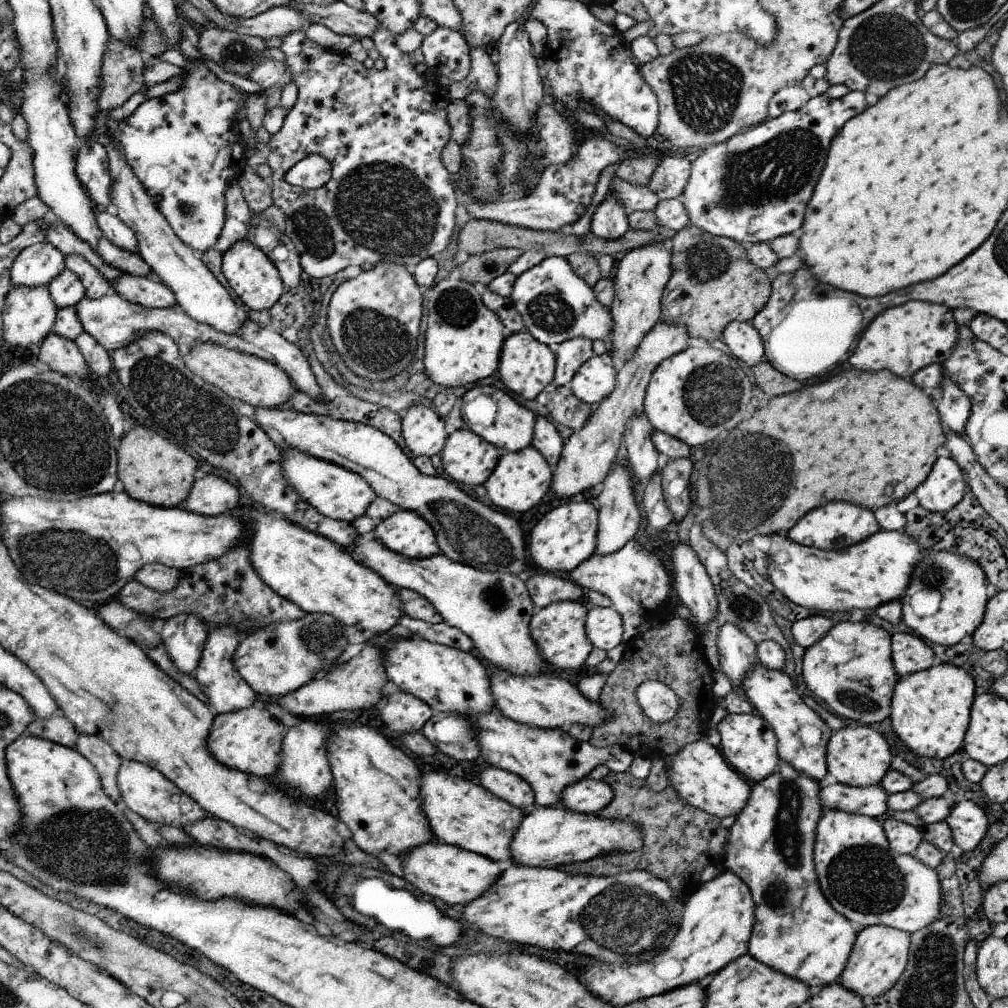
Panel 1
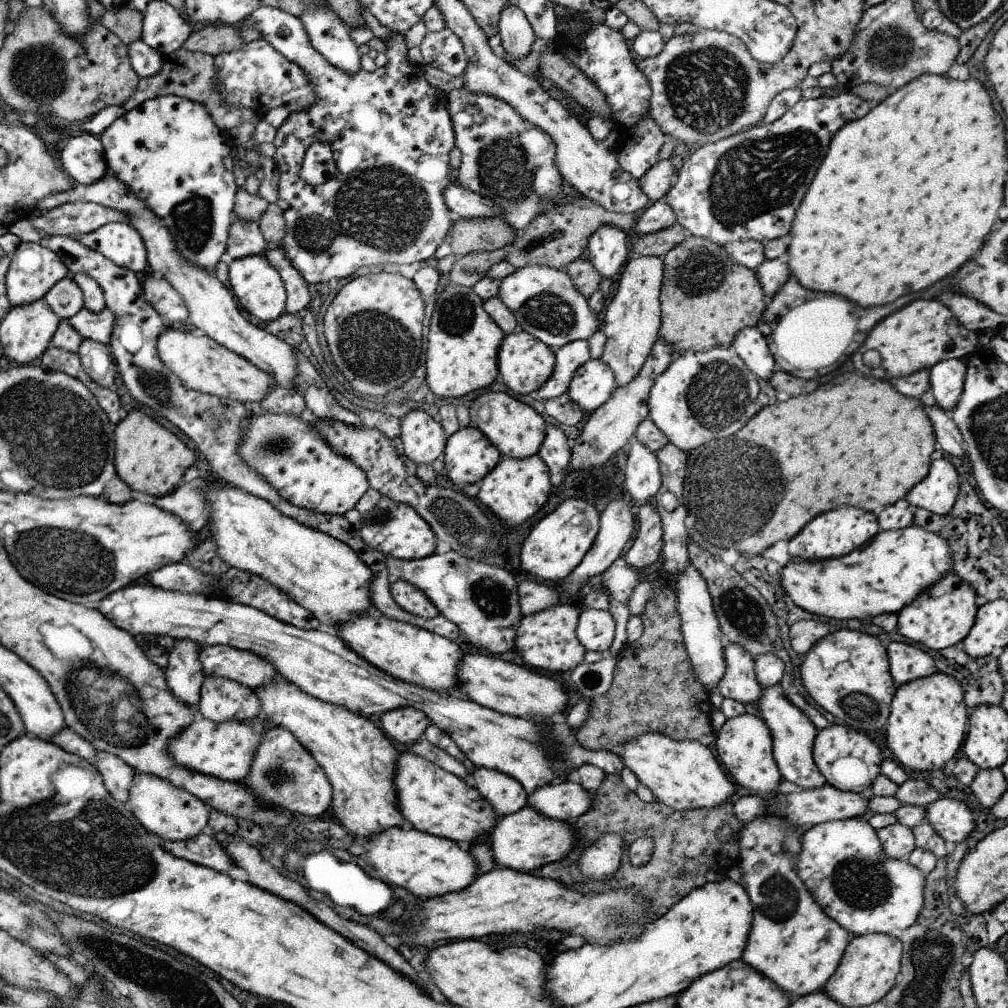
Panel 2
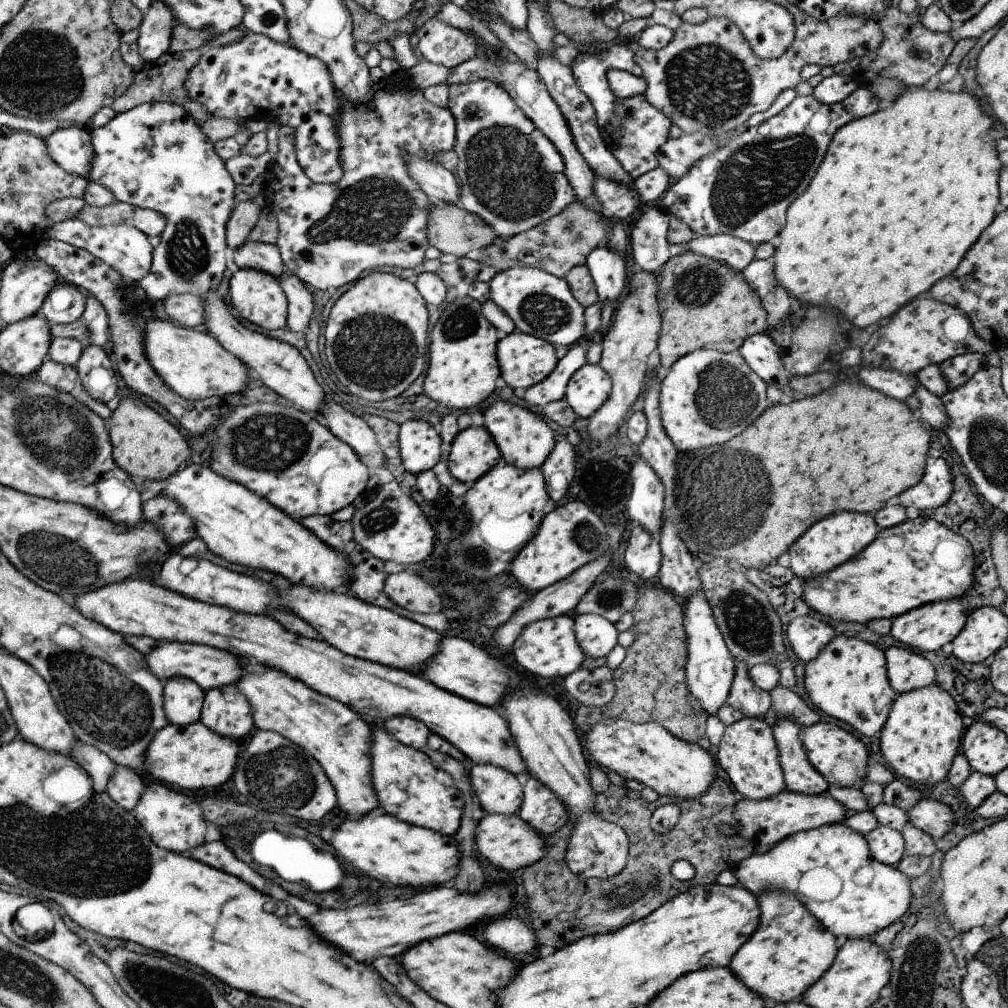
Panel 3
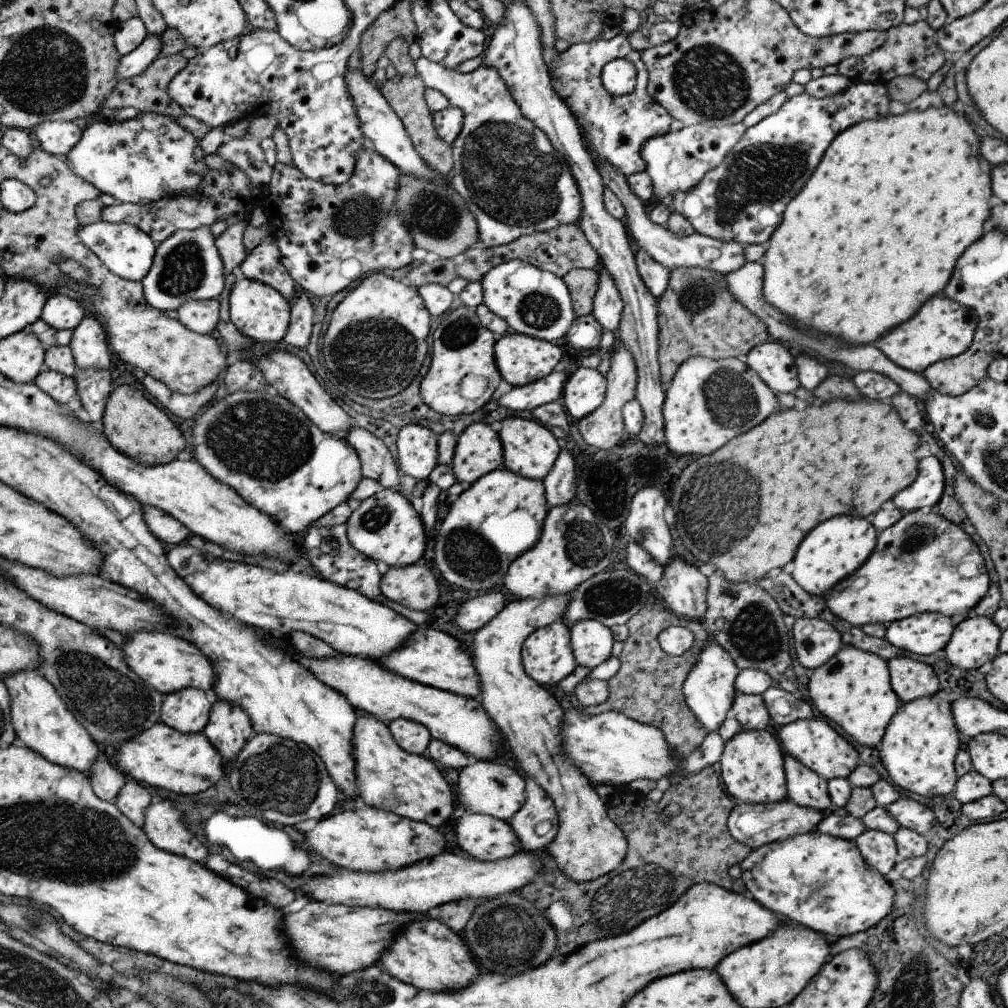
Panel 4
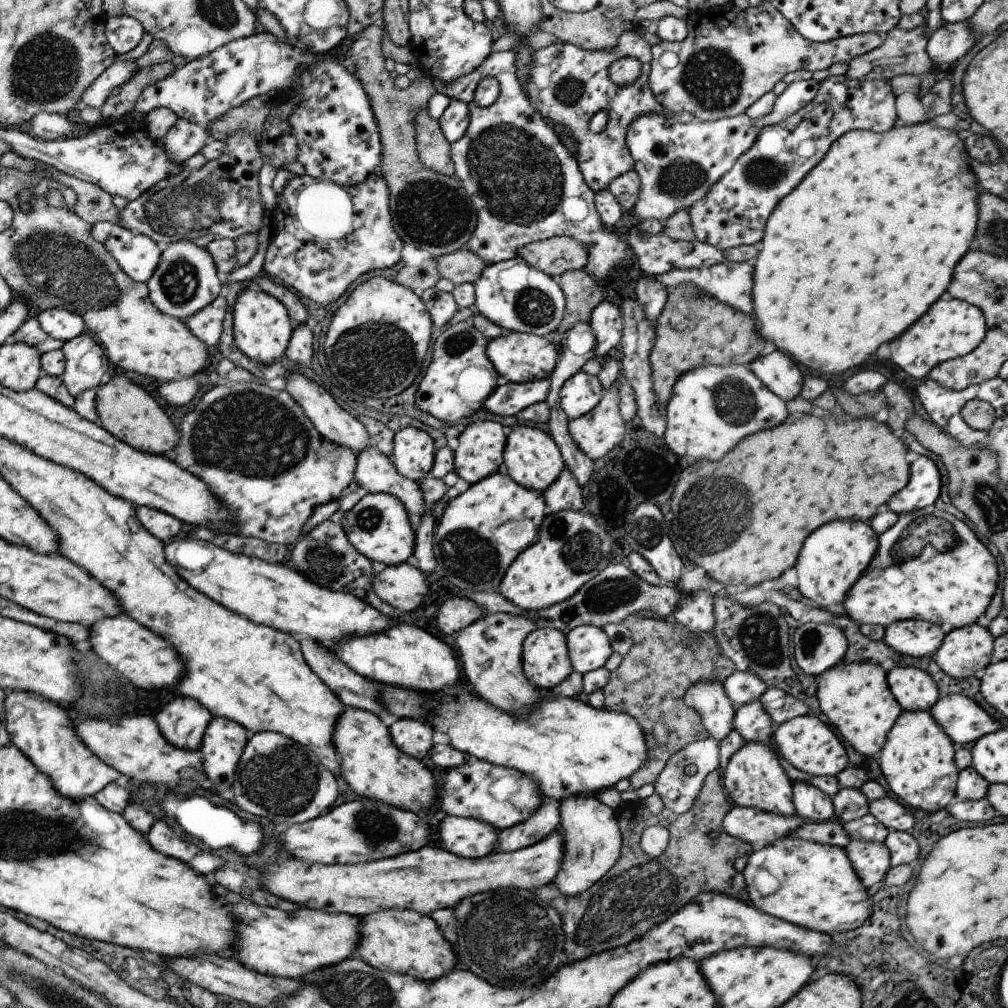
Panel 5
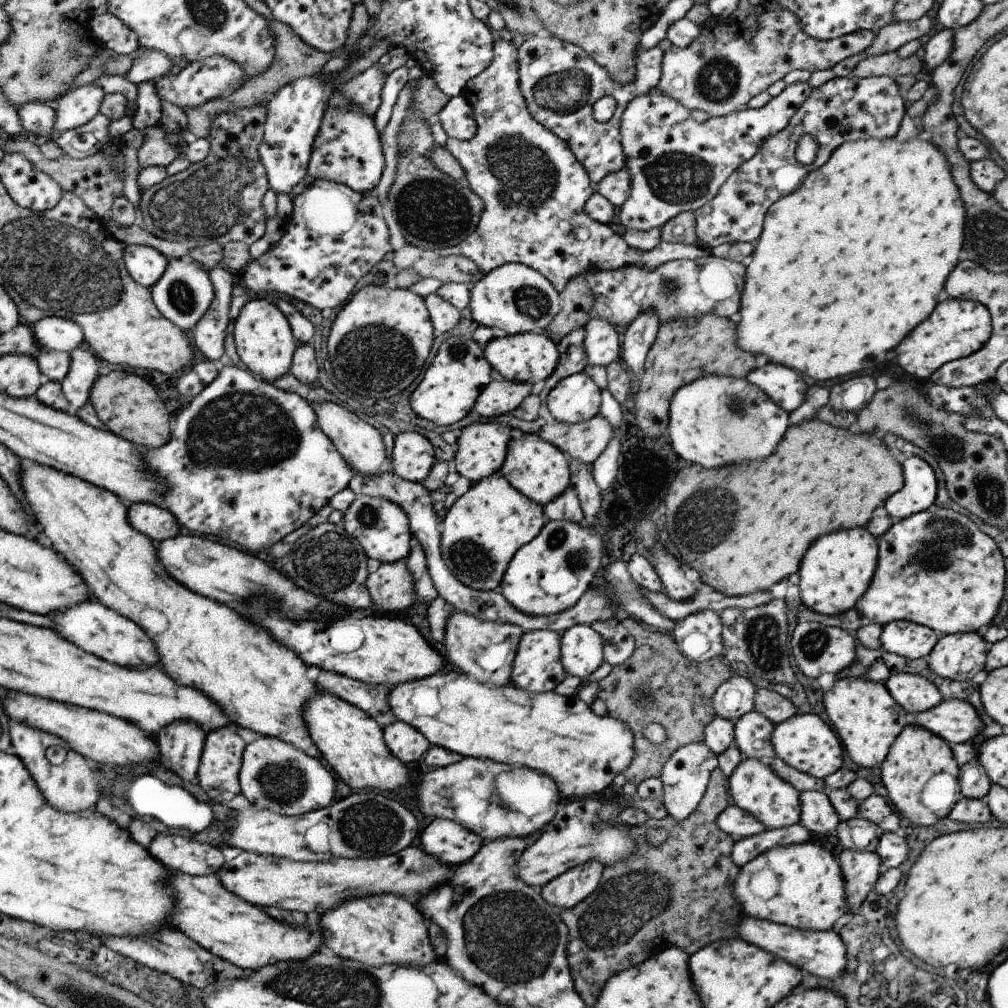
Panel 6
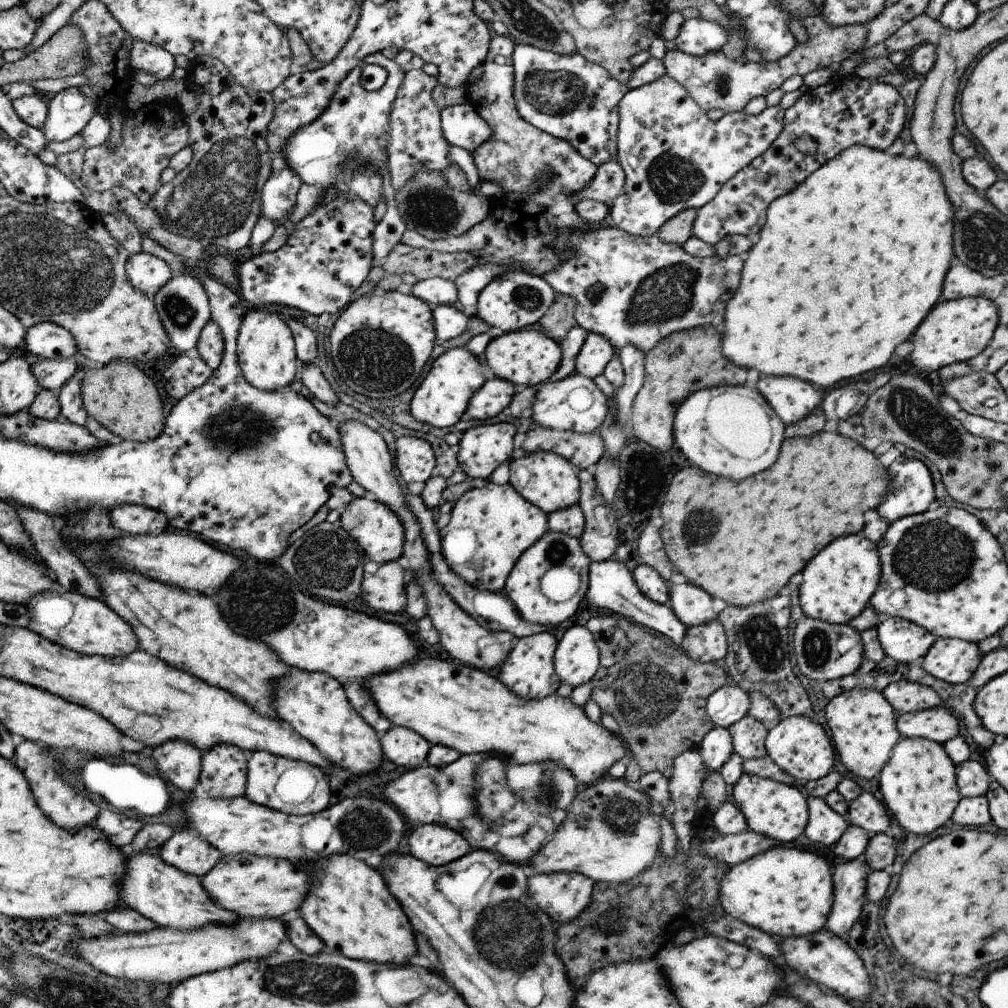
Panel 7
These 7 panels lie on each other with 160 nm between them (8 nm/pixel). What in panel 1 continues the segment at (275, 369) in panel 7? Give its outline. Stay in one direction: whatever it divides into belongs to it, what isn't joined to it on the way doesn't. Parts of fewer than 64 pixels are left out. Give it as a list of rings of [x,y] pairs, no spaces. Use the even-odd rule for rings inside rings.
[[[248,239],[237,240],[230,248],[226,249],[221,260],[221,267],[229,282],[229,289],[239,305],[245,309],[268,310],[277,304],[281,294],[284,293],[284,280],[281,278],[276,263],[271,260],[269,252],[250,243]]]

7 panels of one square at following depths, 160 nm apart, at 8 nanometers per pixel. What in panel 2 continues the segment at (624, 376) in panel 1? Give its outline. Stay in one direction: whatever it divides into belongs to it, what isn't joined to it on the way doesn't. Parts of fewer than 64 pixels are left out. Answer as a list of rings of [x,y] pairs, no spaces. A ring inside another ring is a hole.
[[[659,338],[654,343],[640,372],[626,386],[614,389],[610,398],[602,406],[593,410],[590,418],[584,424],[582,433],[574,440],[574,446],[571,448],[570,472],[574,470],[592,470],[596,466],[606,464],[610,460],[610,456],[616,454],[616,450],[624,448],[634,438],[638,425],[649,416],[647,402],[656,377],[668,368],[675,356],[673,346]]]

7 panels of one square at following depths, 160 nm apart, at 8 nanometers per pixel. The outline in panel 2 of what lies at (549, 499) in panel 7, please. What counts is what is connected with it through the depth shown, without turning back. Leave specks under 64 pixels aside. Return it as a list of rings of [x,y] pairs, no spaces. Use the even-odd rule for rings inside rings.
[[[484,392],[480,394],[469,406],[470,422],[469,426],[482,431],[482,434],[499,450],[502,457],[513,459],[525,459],[533,454],[537,454],[542,441],[544,440],[546,422],[542,415],[538,414],[532,407],[516,400],[506,392]]]

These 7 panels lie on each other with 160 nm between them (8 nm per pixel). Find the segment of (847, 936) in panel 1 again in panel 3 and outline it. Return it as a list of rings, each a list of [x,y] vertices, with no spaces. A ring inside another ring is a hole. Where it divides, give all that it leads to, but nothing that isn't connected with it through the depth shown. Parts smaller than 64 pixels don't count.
[[[767,887],[756,896],[761,912],[758,928],[736,951],[729,967],[750,990],[762,996],[768,1007],[802,1000],[805,992],[832,966],[839,949],[836,937],[821,927],[794,893]]]

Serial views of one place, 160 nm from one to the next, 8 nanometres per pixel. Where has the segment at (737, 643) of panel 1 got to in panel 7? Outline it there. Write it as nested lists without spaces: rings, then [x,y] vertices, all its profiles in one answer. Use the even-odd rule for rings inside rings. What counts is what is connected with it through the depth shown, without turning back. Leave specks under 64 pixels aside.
[[[747,714],[728,729],[733,740],[734,752],[743,759],[759,759],[767,754],[765,740],[768,731],[761,721]]]

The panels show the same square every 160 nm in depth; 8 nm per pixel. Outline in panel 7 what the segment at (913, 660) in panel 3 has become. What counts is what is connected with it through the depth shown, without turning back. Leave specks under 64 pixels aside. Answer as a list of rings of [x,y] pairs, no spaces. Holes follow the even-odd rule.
[[[892,681],[882,692],[898,714],[913,713],[943,706],[934,689],[916,681]]]

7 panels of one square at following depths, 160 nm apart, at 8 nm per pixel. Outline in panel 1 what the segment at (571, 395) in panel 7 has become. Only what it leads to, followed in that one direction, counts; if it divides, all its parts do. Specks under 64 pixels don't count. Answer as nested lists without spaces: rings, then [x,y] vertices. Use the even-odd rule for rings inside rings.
[[[609,352],[592,355],[578,369],[568,386],[578,400],[595,407],[614,390],[617,371],[618,364]]]

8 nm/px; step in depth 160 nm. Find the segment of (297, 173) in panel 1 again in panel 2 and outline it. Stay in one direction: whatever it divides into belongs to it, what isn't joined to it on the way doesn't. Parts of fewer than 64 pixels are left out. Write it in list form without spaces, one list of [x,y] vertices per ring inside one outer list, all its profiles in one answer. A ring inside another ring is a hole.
[[[315,142],[310,145],[300,170],[300,178],[313,187],[323,185],[337,175],[332,149],[328,144]]]

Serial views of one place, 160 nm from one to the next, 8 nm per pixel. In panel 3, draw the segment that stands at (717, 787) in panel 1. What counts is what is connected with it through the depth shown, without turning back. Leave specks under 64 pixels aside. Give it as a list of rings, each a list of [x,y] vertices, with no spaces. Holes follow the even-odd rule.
[[[612,719],[603,723],[596,723],[585,735],[583,744],[590,751],[590,756],[598,764],[598,768],[606,771],[614,771],[622,776],[624,780],[638,780],[645,787],[655,790],[659,796],[669,796],[681,799],[700,798],[712,786],[714,779],[718,776],[718,769],[714,765],[716,760],[708,751],[704,750],[699,744],[689,743],[680,740],[670,734],[663,726],[658,723],[633,723],[620,719]]]

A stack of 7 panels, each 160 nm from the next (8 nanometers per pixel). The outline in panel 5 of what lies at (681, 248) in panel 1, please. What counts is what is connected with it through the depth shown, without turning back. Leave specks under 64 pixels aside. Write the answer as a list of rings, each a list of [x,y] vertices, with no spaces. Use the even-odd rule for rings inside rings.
[[[682,282],[667,293],[655,331],[657,339],[649,359],[653,389],[662,414],[682,373],[702,365],[748,365],[760,357],[766,341],[757,333],[753,317],[734,310],[691,282]]]

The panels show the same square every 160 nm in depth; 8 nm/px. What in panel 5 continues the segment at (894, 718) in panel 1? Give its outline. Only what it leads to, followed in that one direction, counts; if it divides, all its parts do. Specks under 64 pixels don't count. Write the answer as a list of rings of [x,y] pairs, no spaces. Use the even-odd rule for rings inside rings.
[[[903,710],[889,730],[877,759],[890,790],[904,804],[926,813],[935,813],[941,808],[948,808],[950,802],[954,801],[960,774],[955,763],[955,749],[956,744],[930,711]]]

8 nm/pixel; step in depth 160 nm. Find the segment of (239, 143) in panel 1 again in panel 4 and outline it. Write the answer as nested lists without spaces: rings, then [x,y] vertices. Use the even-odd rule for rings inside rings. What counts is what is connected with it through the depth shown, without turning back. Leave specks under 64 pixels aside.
[[[138,113],[133,119],[128,119],[125,121],[116,121],[112,123],[107,123],[106,121],[94,120],[93,124],[83,130],[82,138],[76,143],[76,146],[66,155],[66,161],[69,163],[70,168],[82,178],[85,178],[91,185],[97,187],[99,191],[104,194],[113,196],[120,203],[138,203],[140,205],[146,204],[146,202],[151,202],[152,200],[160,200],[164,197],[172,197],[174,195],[186,195],[201,182],[205,180],[206,173],[210,172],[210,168],[207,161],[207,156],[205,151],[202,150],[201,143],[194,137],[188,130],[184,129],[175,117],[171,117],[165,114],[158,113]],[[202,225],[198,229],[177,230],[172,237],[157,244],[156,258],[144,281],[145,298],[151,307],[173,312],[189,300],[216,299],[225,290],[225,263],[216,246],[217,238],[210,227]]]

